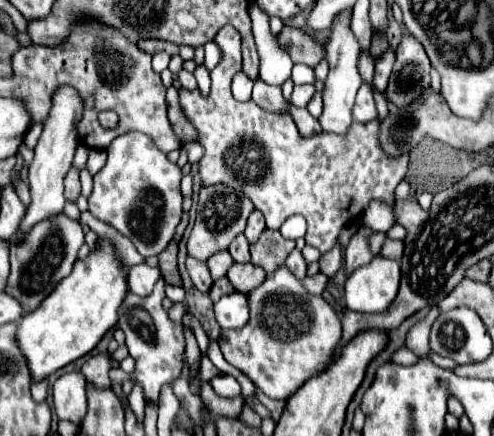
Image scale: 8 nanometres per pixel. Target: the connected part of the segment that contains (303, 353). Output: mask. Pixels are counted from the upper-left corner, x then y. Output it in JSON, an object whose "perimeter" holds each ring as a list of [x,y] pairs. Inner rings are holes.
{"perimeter":[[[281,265],[271,277],[265,279],[263,285],[259,285],[249,293],[249,309],[251,309],[251,319],[247,321],[245,327],[221,333],[219,347],[223,351],[223,357],[231,365],[241,369],[271,399],[287,399],[307,379],[319,375],[325,369],[325,365],[329,365],[335,345],[341,339],[339,315],[321,295],[309,295],[303,289],[301,281],[285,265]]]}

